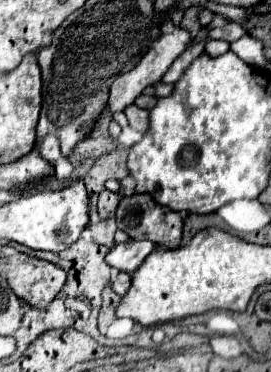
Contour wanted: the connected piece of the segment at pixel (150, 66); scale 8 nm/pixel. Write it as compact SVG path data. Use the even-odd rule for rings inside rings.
M177 27L173 33L163 33L159 39L155 39L153 45L151 45L151 49L145 53L145 57L139 61L139 65L137 65L133 71L125 73L125 75L121 75L117 81L113 81L111 91L109 91L109 99L107 99L107 103L105 103L105 107L103 107L101 113L111 113L111 115L115 115L115 113L125 111L129 105L133 105L135 99L143 93L145 87L155 85L155 83L161 81L163 73L165 73L165 71L171 67L171 63L183 53L183 49L185 49L187 43L189 43L189 33L183 31L183 29L179 29L179 27Z

